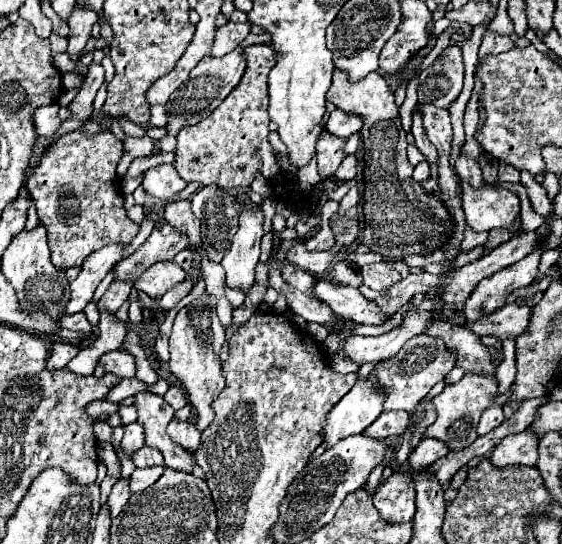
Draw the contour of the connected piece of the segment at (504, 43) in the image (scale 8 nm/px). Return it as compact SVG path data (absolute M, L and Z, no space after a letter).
M487 29L485 35L483 35L483 41L481 41L481 47L479 47L479 57L483 61L483 57L487 57L487 55L505 53L505 51L509 51L513 47L515 47L515 43L507 35L499 35L499 33Z

